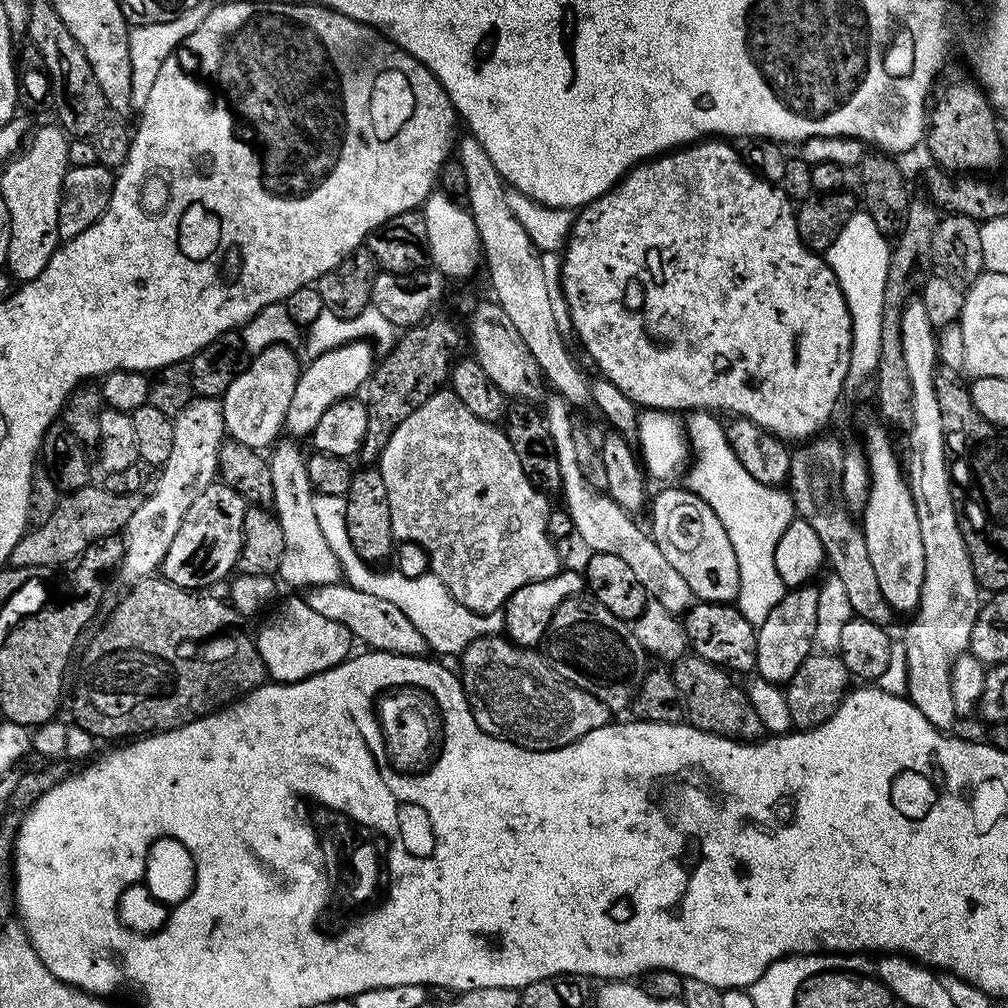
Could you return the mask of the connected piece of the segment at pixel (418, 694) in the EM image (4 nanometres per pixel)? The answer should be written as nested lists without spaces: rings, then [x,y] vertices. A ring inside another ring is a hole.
[[[391,684],[374,694],[370,701],[372,721],[381,723],[378,730],[382,746],[388,755],[388,764],[398,774],[427,775],[440,765],[439,755],[445,749],[448,729],[441,723],[441,706],[435,693],[412,684]],[[388,712],[387,722],[381,723]]]

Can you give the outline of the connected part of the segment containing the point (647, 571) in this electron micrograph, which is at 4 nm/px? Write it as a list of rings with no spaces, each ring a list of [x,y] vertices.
[[[555,394],[549,395],[543,401],[542,411],[544,420],[548,423],[550,438],[554,438],[554,450],[558,454],[558,466],[560,467],[559,491],[564,492],[564,504],[568,516],[572,520],[572,531],[582,543],[588,547],[589,553],[601,552],[602,554],[614,554],[627,562],[630,570],[638,577],[638,582],[648,591],[649,597],[655,603],[666,606],[666,610],[683,614],[692,607],[694,597],[690,586],[686,586],[686,578],[670,566],[666,554],[658,550],[655,540],[647,531],[644,532],[635,524],[633,517],[618,502],[614,502],[603,491],[592,488],[586,478],[582,478],[582,470],[578,470],[578,450],[574,450],[576,432],[572,428],[573,409]]]

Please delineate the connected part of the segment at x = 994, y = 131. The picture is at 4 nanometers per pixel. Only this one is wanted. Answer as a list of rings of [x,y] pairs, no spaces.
[[[972,84],[946,85],[940,92],[941,100],[930,108],[926,148],[928,144],[929,154],[936,159],[933,161],[949,174],[988,174],[1004,160],[998,117],[988,103],[988,97]]]

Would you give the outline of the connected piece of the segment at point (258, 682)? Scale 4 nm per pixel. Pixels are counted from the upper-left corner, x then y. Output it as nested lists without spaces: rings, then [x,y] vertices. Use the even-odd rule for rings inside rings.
[[[149,578],[138,581],[138,583],[131,585],[127,589],[128,593],[125,594],[124,597],[121,598],[120,601],[116,604],[116,609],[113,610],[112,613],[108,616],[108,621],[105,622],[104,625],[101,626],[100,629],[97,630],[96,633],[92,636],[92,641],[89,642],[88,645],[85,643],[83,645],[84,648],[84,657],[80,660],[80,673],[76,676],[76,689],[72,692],[72,716],[71,719],[82,728],[84,731],[88,731],[89,734],[93,738],[99,738],[101,736],[104,740],[116,740],[119,741],[121,738],[139,738],[145,734],[155,734],[157,732],[168,732],[171,728],[181,728],[183,724],[189,724],[190,722],[194,722],[195,720],[200,720],[204,716],[209,716],[212,712],[219,712],[221,708],[237,701],[242,696],[247,696],[248,693],[253,692],[254,689],[261,687],[265,683],[266,673],[264,670],[264,663],[262,662],[262,658],[258,654],[258,650],[256,649],[256,642],[253,636],[253,633],[250,631],[247,632],[244,629],[244,624],[246,624],[245,617],[241,616],[239,612],[236,611],[235,608],[232,607],[231,603],[227,599],[219,600],[216,596],[208,596],[212,594],[205,594],[200,590],[189,590],[187,588],[179,588],[178,586],[174,586],[168,580],[163,578]]]

